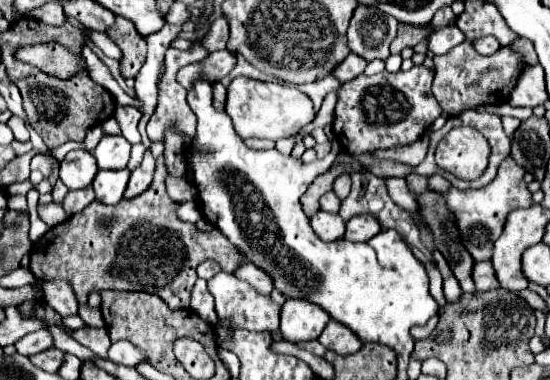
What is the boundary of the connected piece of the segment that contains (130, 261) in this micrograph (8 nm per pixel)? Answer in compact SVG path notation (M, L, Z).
M159 163L153 175L153 183L147 191L133 199L121 199L117 205L103 205L93 201L81 213L75 213L59 227L51 229L43 235L31 249L29 269L33 271L37 281L55 281L65 279L71 283L73 293L79 301L79 307L87 305L87 295L91 291L101 289L125 289L125 291L147 291L159 295L172 310L189 308L191 287L198 279L195 269L201 261L217 261L223 271L233 273L237 263L243 263L237 249L229 243L229 239L219 231L199 231L193 223L185 223L177 217L177 203L169 199L165 189L165 177L168 172L165 163Z

